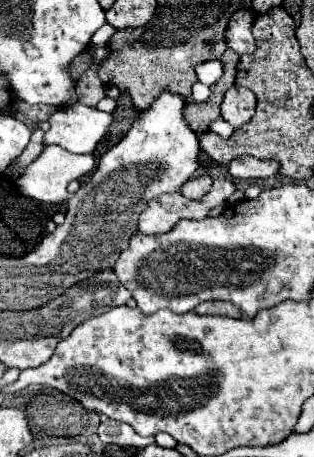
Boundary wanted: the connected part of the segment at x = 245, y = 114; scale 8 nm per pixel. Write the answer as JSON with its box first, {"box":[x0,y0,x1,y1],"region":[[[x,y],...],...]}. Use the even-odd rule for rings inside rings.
{"box":[221,87,255,129],"region":[[[231,87],[221,103],[221,115],[233,129],[243,127],[255,113],[255,95],[245,87]]]}

